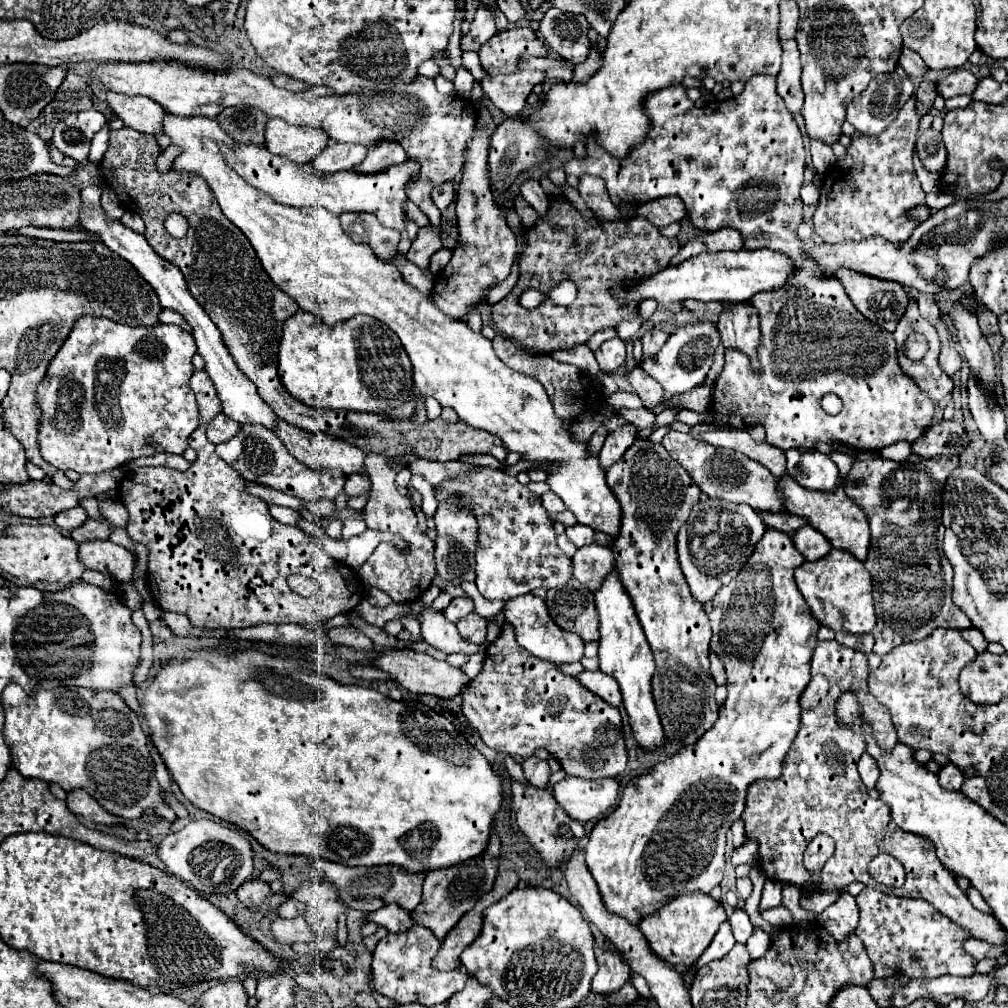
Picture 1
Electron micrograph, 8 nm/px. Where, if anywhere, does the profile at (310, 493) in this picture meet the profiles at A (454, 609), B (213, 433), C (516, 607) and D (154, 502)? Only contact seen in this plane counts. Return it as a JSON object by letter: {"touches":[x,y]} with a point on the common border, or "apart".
{"A":"apart","B":{"touches":[230,437]},"C":"apart","D":{"touches":[229,464]}}

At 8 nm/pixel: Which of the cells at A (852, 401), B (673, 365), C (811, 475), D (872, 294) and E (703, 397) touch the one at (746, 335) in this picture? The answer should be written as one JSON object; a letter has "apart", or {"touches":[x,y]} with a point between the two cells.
{"A":{"touches":[759,322]},"B":{"touches":[718,332]},"C":"apart","D":"apart","E":"apart"}

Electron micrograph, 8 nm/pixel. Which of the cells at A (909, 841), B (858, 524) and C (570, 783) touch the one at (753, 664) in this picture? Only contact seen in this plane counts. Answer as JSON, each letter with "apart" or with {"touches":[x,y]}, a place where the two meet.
{"A":{"touches":[792,740]},"B":{"touches":[822,534]},"C":{"touches":[612,808]}}

